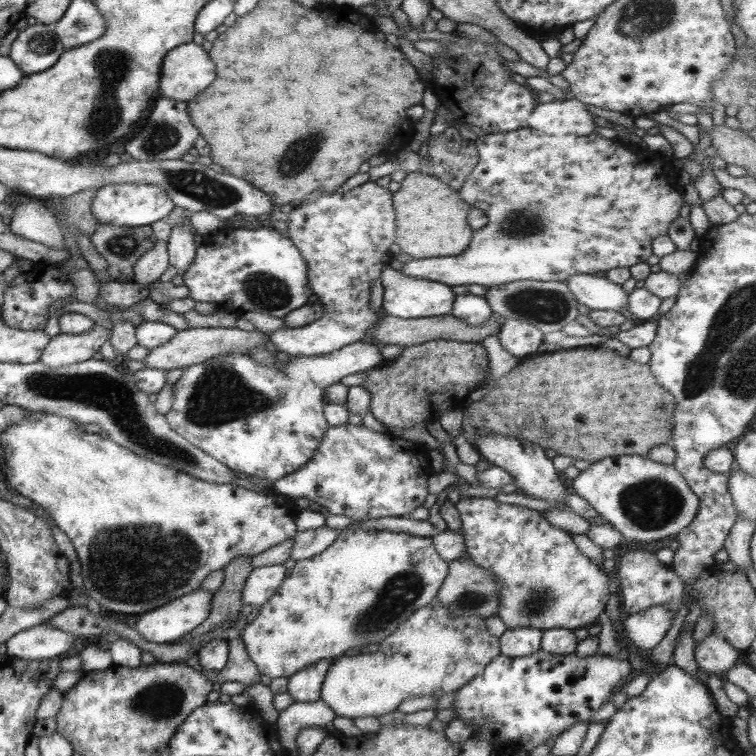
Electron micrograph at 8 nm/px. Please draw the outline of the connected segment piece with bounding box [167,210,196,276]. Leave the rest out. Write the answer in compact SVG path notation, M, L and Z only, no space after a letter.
M185 210L185 226L172 228L167 240L168 265L175 267L177 274L182 276L185 269L195 258L195 244L193 244L194 232L192 231L189 218L193 214Z

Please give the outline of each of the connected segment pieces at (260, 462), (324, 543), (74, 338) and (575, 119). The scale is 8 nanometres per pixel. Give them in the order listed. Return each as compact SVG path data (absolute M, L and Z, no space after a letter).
M357 341L329 354L317 356L287 356L285 363L276 359L274 366L255 362L249 354L222 354L208 362L193 363L173 384L173 402L165 413L168 425L187 442L221 462L227 469L247 476L276 481L291 474L313 456L317 443L327 426L323 414L323 389L347 374L363 372L383 358L375 343Z
M325 525L316 529L296 531L294 534L295 543L293 543L289 559L298 561L311 558L323 552L336 536L337 533Z
M95 324L87 332L81 334L59 332L50 338L38 361L47 368L59 368L85 362L91 359L93 352L99 350L108 332L108 329Z
M567 96L567 100L553 100L547 103L538 103L534 106L528 118L527 128L532 132L541 132L543 135L559 136L560 134L591 134L593 128L597 128L597 126L593 122L591 114L583 108L583 103L570 100L570 97Z

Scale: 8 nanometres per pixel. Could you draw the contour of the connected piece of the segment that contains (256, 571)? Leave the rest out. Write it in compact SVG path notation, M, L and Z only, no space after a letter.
M278 564L252 567L241 591L239 612L241 618L246 617L254 608L257 609L265 604L274 590L278 590L278 586L285 578L285 570L285 567Z

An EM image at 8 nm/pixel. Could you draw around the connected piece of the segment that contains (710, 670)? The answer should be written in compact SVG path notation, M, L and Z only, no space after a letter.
M713 634L705 636L694 646L693 654L697 667L709 675L721 676L722 672L740 662L740 652L724 638Z

